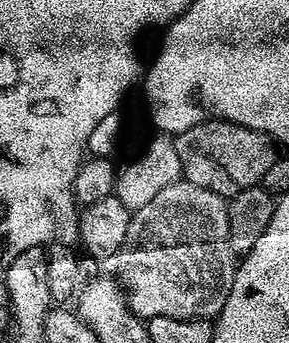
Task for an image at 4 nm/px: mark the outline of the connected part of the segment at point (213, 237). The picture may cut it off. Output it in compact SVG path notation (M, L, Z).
M176 180L168 184L160 197L149 204L145 204L131 215L131 223L128 224L128 232L125 234L124 242L113 257L118 281L121 283L127 297L127 306L139 319L146 320L157 316L169 316L177 320L189 320L190 318L214 319L225 308L225 300L233 288L235 271L237 269L237 255L229 248L229 212L227 211L228 199L221 197L217 192L205 192L205 188L197 188L197 184L189 184L182 180Z

